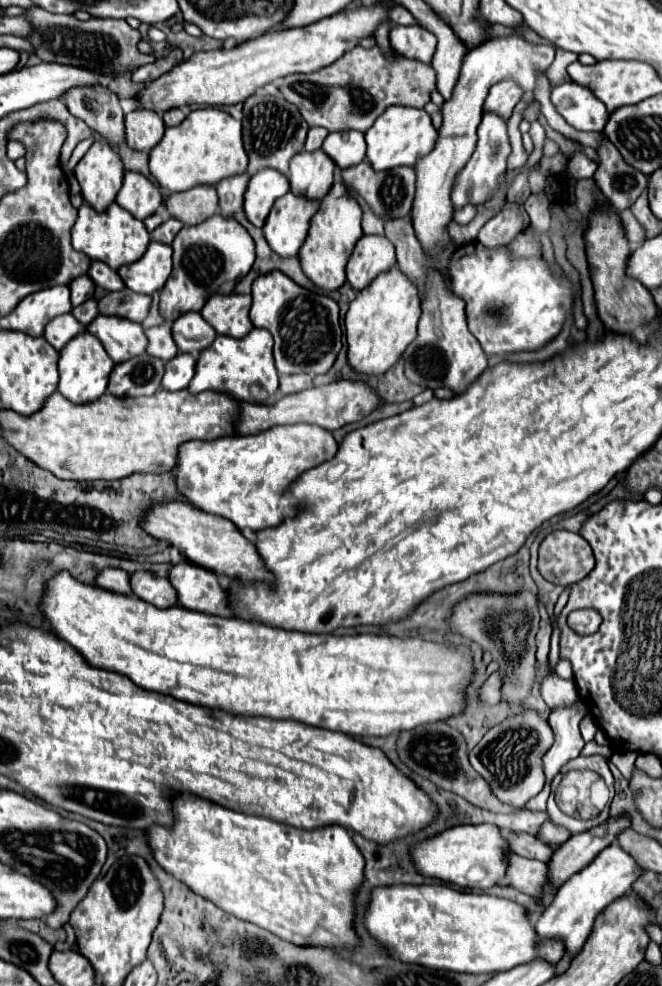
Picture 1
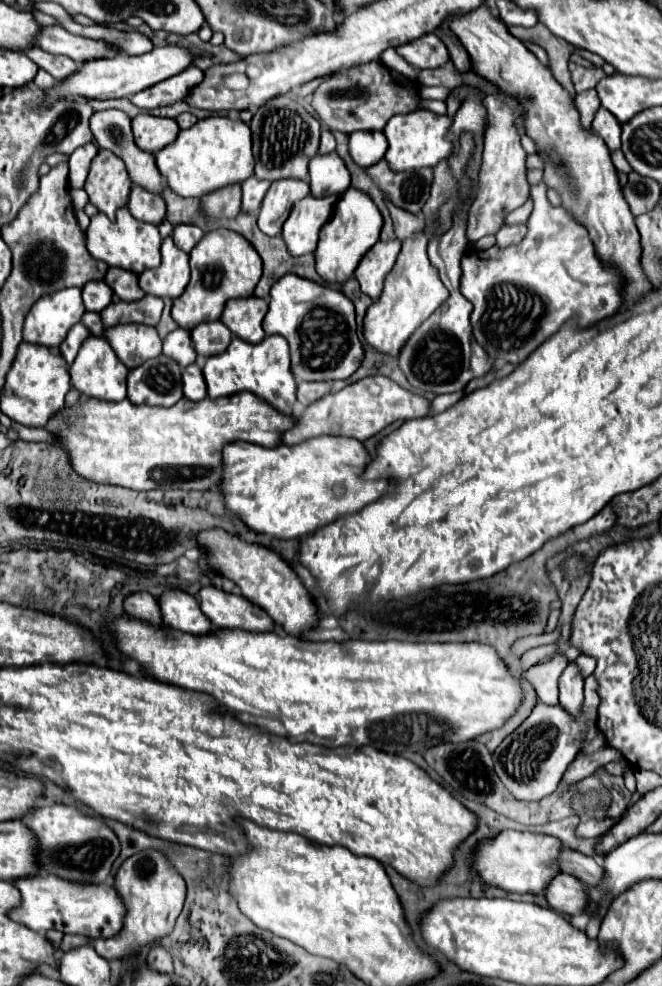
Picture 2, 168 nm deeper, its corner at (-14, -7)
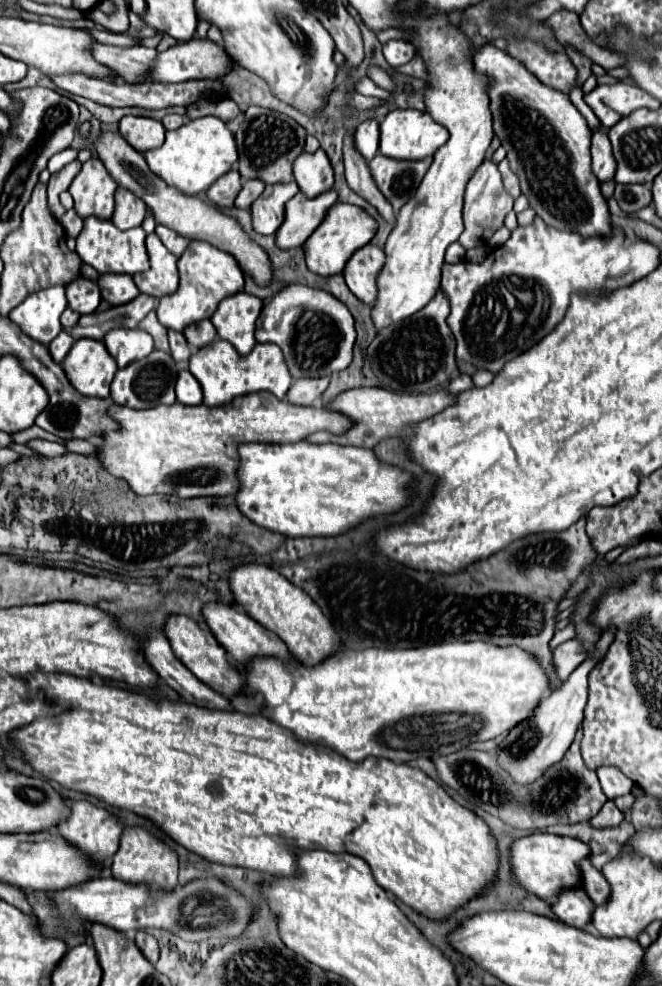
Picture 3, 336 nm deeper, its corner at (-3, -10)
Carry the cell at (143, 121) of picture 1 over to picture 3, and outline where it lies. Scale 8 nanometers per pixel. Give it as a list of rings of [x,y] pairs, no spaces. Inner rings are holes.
[[[127,115],[119,123],[119,133],[129,141],[131,147],[145,153],[153,147],[159,147],[165,141],[165,127],[157,119]]]

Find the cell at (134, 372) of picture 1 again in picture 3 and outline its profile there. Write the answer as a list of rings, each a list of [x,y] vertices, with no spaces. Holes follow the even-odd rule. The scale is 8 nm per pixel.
[[[153,351],[149,353],[149,357],[135,361],[131,365],[127,365],[125,369],[117,371],[117,377],[113,379],[111,385],[111,397],[115,403],[119,405],[127,405],[133,409],[149,409],[155,405],[173,405],[175,403],[175,379],[177,379],[177,367],[175,361],[169,353],[165,351]]]

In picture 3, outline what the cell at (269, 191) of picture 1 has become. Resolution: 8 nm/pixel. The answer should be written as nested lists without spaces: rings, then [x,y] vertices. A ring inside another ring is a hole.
[[[295,181],[291,183],[277,183],[267,185],[261,197],[251,205],[253,215],[253,229],[261,235],[273,235],[279,225],[283,223],[285,215],[285,203],[297,195],[299,187]]]

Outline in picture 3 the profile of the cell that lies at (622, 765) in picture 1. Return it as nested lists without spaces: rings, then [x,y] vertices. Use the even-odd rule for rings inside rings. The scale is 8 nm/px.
[[[607,801],[603,805],[603,809],[589,821],[595,829],[607,829],[607,827],[615,827],[623,821],[623,813],[617,809],[617,805],[613,801]]]

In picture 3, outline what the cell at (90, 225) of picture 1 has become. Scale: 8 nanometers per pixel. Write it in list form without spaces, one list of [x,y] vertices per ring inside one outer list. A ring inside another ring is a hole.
[[[87,217],[81,233],[77,235],[77,253],[87,265],[95,267],[99,273],[127,273],[127,275],[135,275],[135,273],[141,273],[141,271],[149,269],[145,237],[147,237],[147,233],[141,227],[121,231],[109,219]]]

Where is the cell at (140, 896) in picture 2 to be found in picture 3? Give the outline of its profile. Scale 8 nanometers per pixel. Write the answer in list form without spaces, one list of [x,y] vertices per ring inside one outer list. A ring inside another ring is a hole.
[[[133,827],[125,829],[121,835],[119,851],[113,855],[111,873],[115,879],[125,883],[149,885],[149,889],[153,891],[173,891],[177,889],[177,867],[177,853],[169,845],[151,837],[141,827]]]

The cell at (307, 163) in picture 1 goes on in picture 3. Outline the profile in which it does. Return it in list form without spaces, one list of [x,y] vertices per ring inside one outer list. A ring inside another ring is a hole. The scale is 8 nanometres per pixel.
[[[317,149],[315,153],[301,153],[295,159],[293,175],[307,197],[317,197],[333,189],[333,167],[329,165],[323,149]]]

